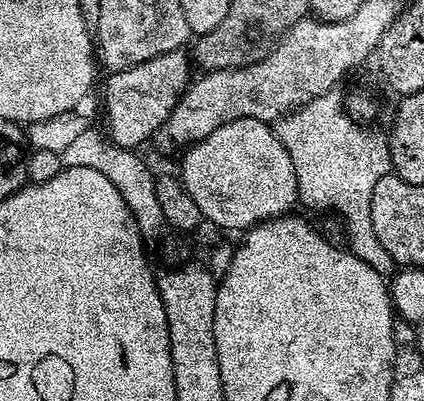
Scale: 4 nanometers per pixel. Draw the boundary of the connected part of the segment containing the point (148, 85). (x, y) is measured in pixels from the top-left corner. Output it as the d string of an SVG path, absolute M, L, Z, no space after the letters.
M178 50L118 72L109 72L105 96L103 94L103 116L109 119L108 139L117 147L130 150L140 149L144 140L152 141L190 87L189 64L191 68L190 57Z

